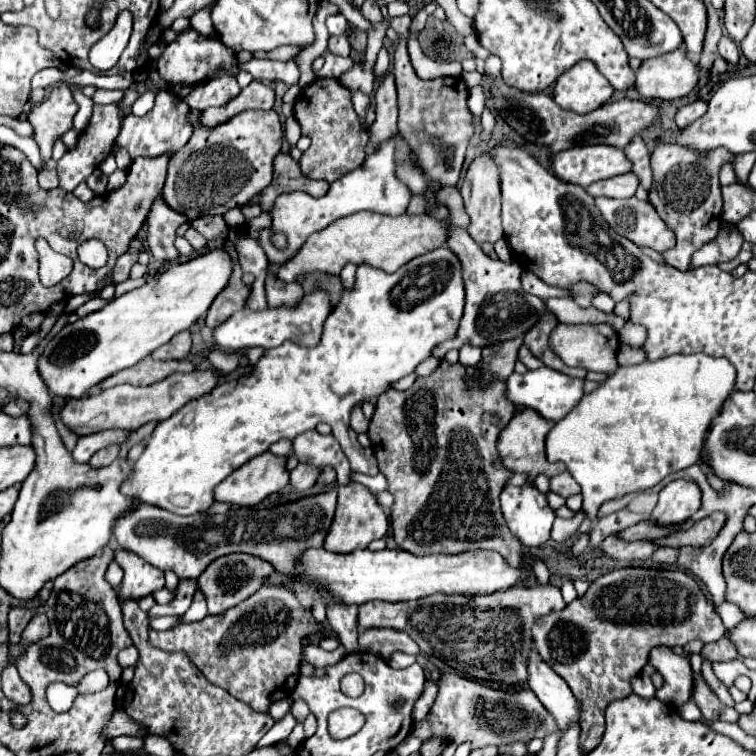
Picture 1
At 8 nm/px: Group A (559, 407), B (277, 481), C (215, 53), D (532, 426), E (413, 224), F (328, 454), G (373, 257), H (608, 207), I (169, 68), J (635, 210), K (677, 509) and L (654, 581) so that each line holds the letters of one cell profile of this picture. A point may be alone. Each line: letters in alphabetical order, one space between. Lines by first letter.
A
B
C I
D
E G
F
H J
K
L

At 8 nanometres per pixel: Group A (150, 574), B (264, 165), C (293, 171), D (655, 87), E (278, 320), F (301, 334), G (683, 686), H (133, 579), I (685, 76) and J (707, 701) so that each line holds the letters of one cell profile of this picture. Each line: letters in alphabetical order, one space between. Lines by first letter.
A H
B
C
D I
E F
G
J

